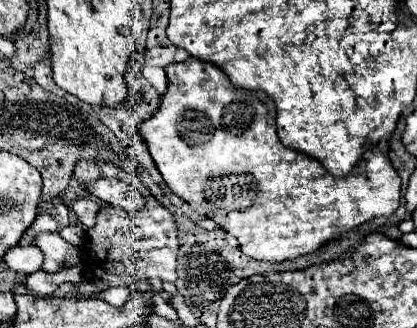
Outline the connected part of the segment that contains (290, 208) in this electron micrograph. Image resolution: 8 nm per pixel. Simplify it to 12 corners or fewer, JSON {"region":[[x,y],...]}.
{"region":[[187,58],[139,134],[253,260],[391,216],[381,146],[345,178],[281,144],[267,94]]}

